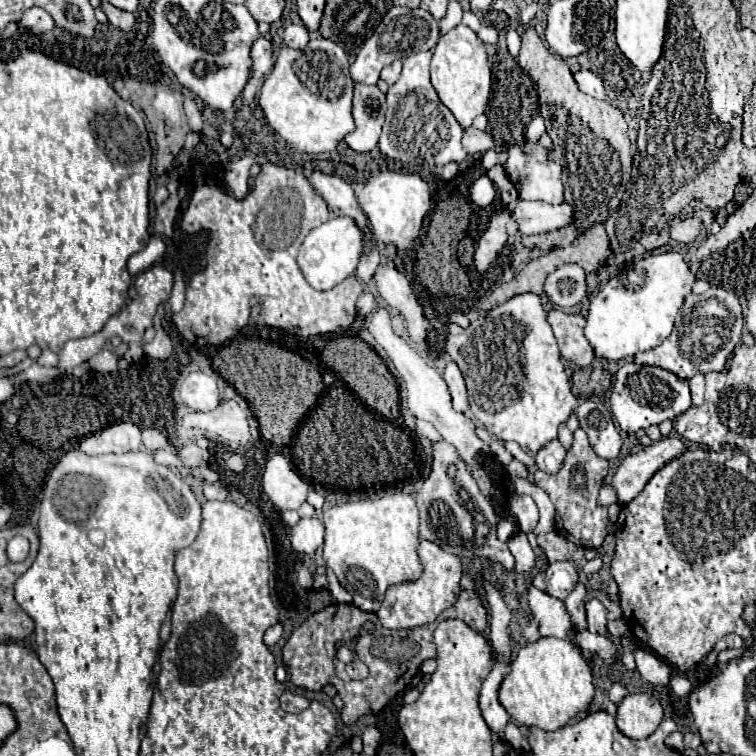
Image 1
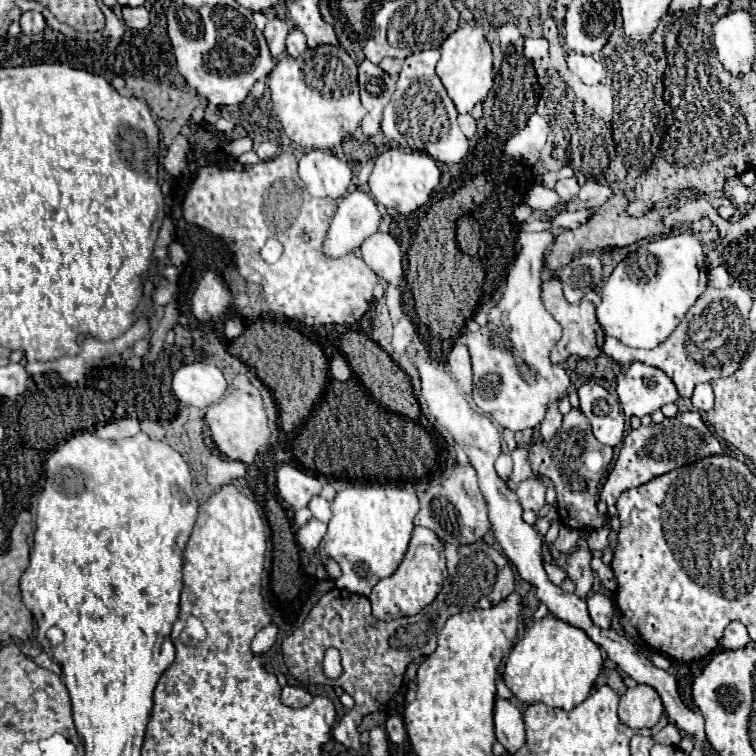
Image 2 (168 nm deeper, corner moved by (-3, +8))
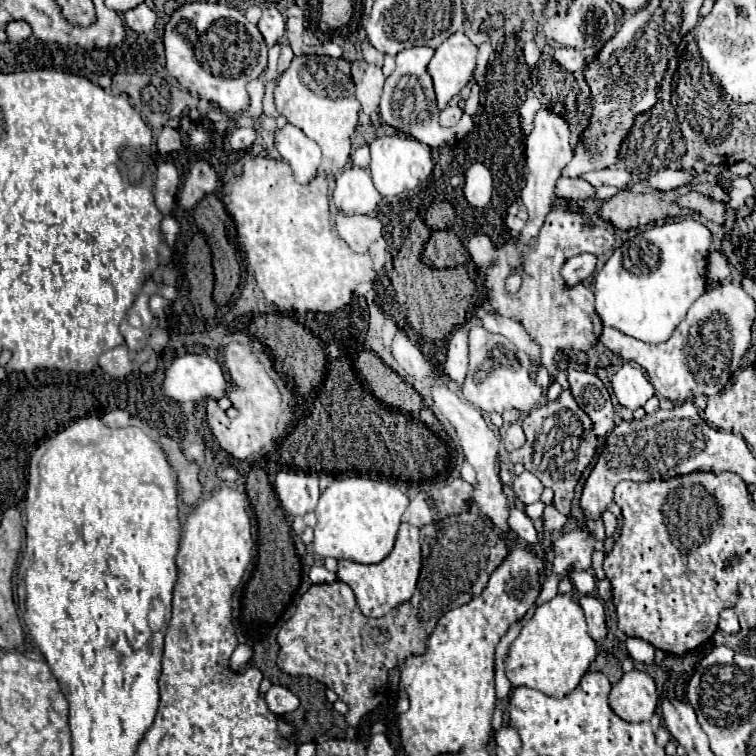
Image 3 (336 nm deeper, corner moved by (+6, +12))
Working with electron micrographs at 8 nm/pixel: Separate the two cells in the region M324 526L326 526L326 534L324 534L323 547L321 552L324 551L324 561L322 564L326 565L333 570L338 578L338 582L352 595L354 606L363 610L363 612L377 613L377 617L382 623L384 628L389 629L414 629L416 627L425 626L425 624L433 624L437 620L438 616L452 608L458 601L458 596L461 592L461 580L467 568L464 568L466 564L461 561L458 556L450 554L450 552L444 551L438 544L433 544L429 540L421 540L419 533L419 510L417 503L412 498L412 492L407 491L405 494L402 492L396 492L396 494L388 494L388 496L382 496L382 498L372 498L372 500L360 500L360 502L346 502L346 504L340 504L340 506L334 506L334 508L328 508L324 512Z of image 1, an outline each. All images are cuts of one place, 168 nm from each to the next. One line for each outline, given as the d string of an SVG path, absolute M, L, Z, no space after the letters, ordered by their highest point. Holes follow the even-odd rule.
M396 492L382 498L372 500L360 500L360 502L346 502L334 508L328 508L324 512L324 534L323 547L324 561L322 564L333 570L338 582L352 595L354 606L363 612L378 613L380 605L384 600L386 589L404 582L412 582L421 578L423 567L421 556L418 553L420 546L419 533L419 510L417 503L412 498L412 492L405 494Z
M429 540L420 541L418 553L423 567L421 578L386 589L384 600L377 613L384 628L414 629L425 624L433 624L442 612L452 608L458 601L462 576L467 571L467 568L464 568L466 564L458 556L444 551L438 544L433 544Z

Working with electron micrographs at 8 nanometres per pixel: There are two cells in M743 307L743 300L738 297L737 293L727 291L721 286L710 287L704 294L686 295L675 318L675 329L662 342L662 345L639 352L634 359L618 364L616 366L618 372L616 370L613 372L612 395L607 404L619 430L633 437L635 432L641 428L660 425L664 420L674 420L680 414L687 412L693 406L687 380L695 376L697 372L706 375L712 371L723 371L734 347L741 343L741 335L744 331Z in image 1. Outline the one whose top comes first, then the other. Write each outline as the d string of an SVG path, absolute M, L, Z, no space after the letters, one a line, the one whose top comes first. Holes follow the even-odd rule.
M710 287L704 294L686 295L683 305L675 318L675 329L662 345L639 352L633 361L637 364L656 366L669 370L680 379L691 379L697 372L721 372L734 347L741 343L743 325L743 300L737 293L724 287Z
M633 360L621 362L616 368L618 372L613 372L612 395L607 404L619 430L631 437L641 428L660 425L664 420L674 420L693 406L689 382L669 370L640 365Z

